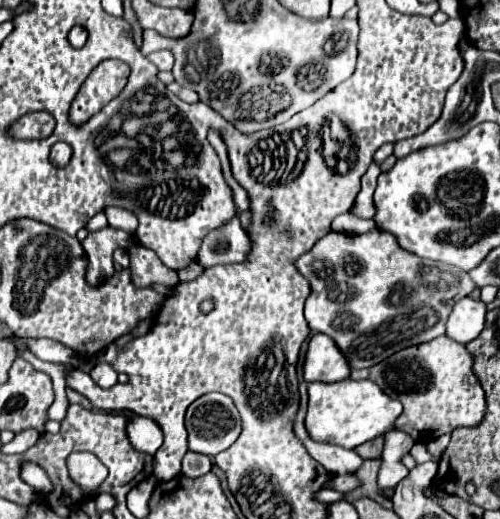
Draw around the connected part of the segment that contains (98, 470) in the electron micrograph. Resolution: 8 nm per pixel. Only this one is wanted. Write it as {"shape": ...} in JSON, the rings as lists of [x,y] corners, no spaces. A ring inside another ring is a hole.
{"shape":[[[79,451],[67,457],[67,469],[71,479],[85,491],[97,489],[105,481],[105,465],[97,459],[97,455]]]}

